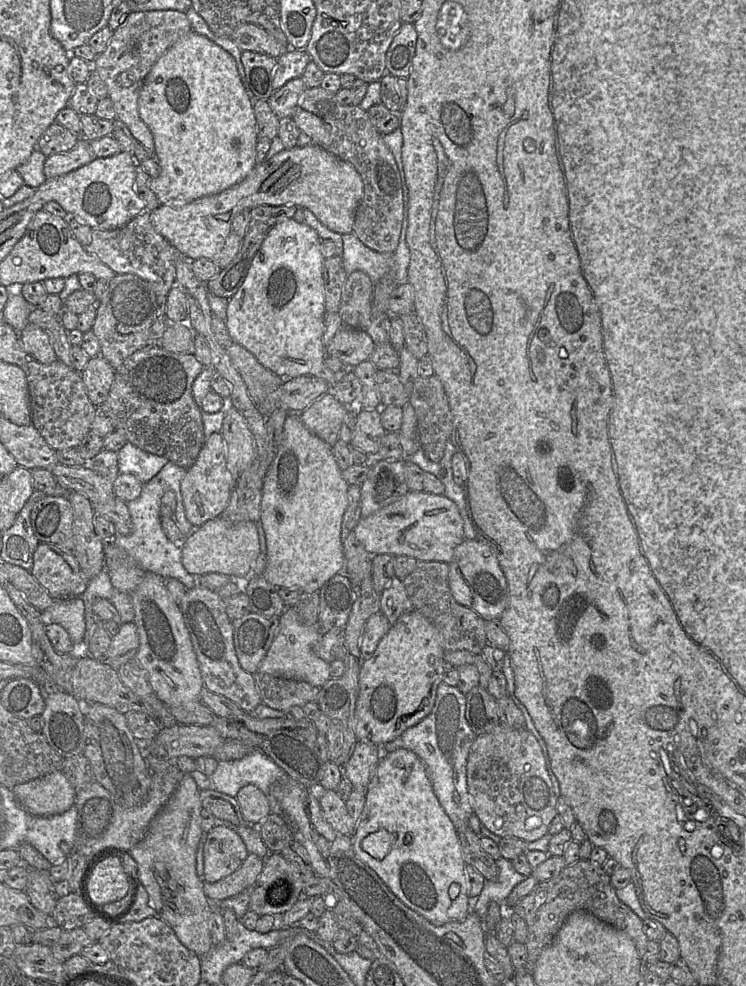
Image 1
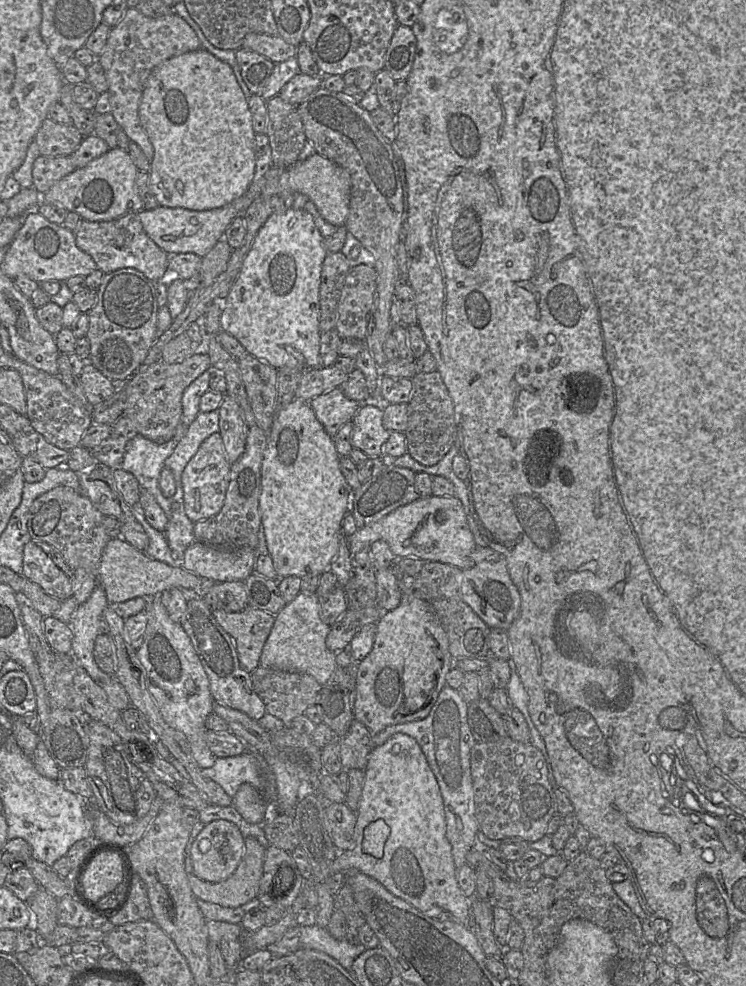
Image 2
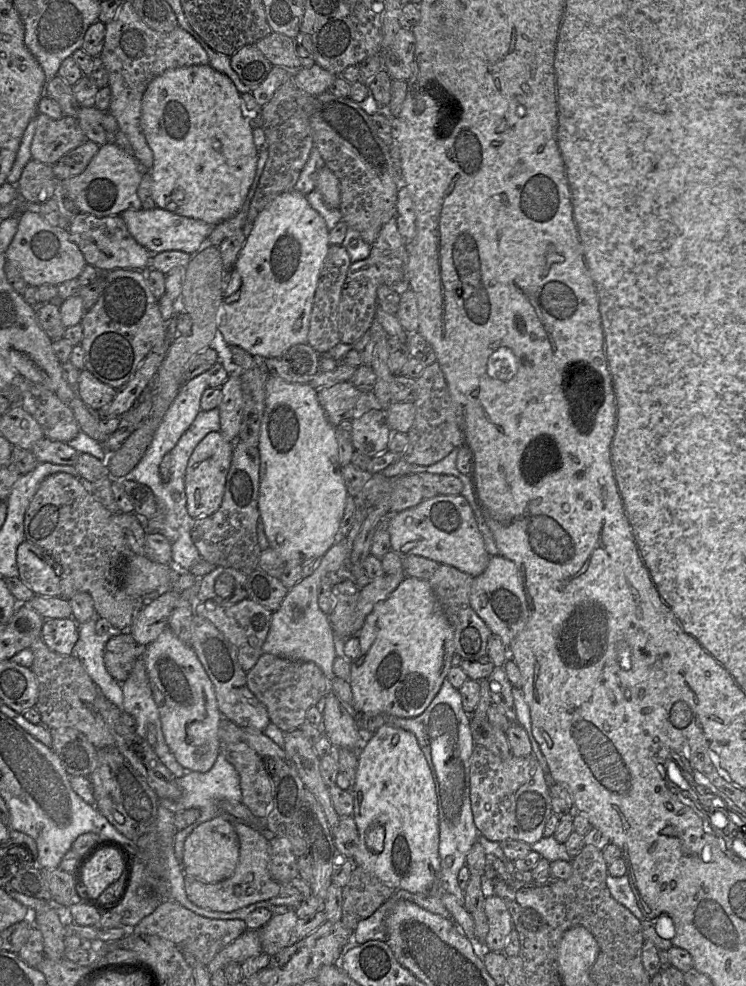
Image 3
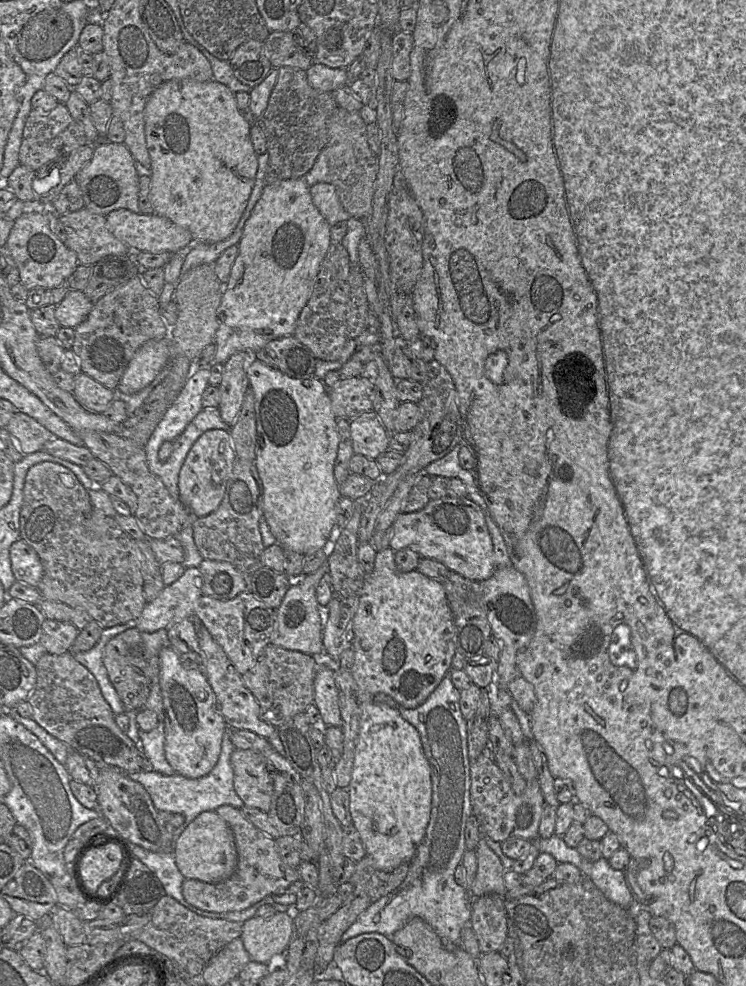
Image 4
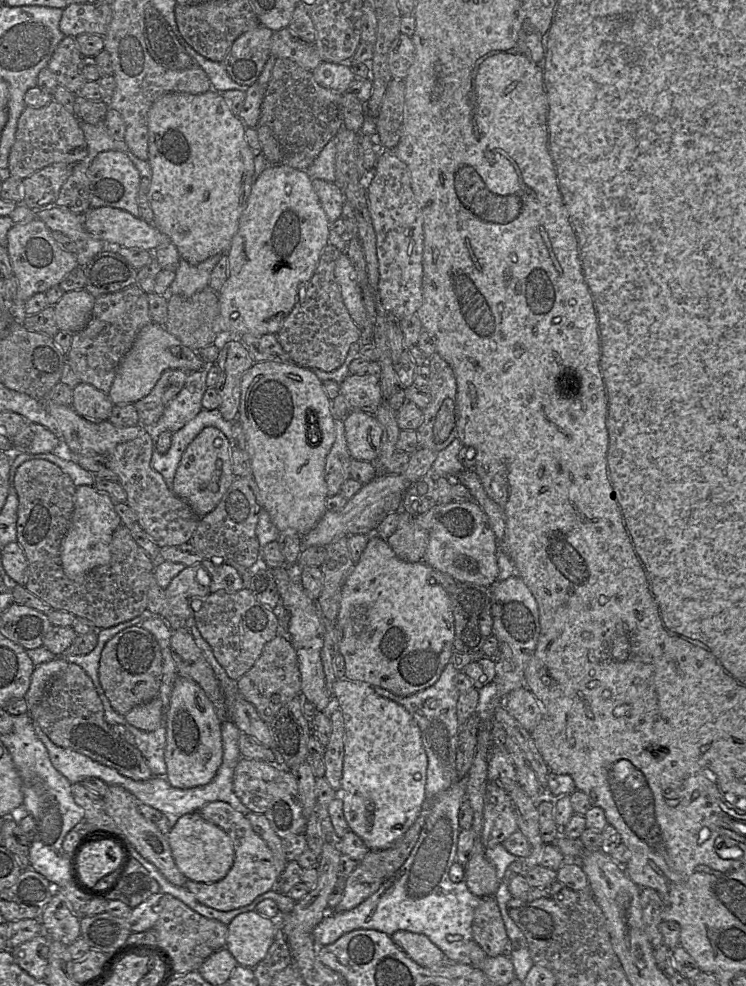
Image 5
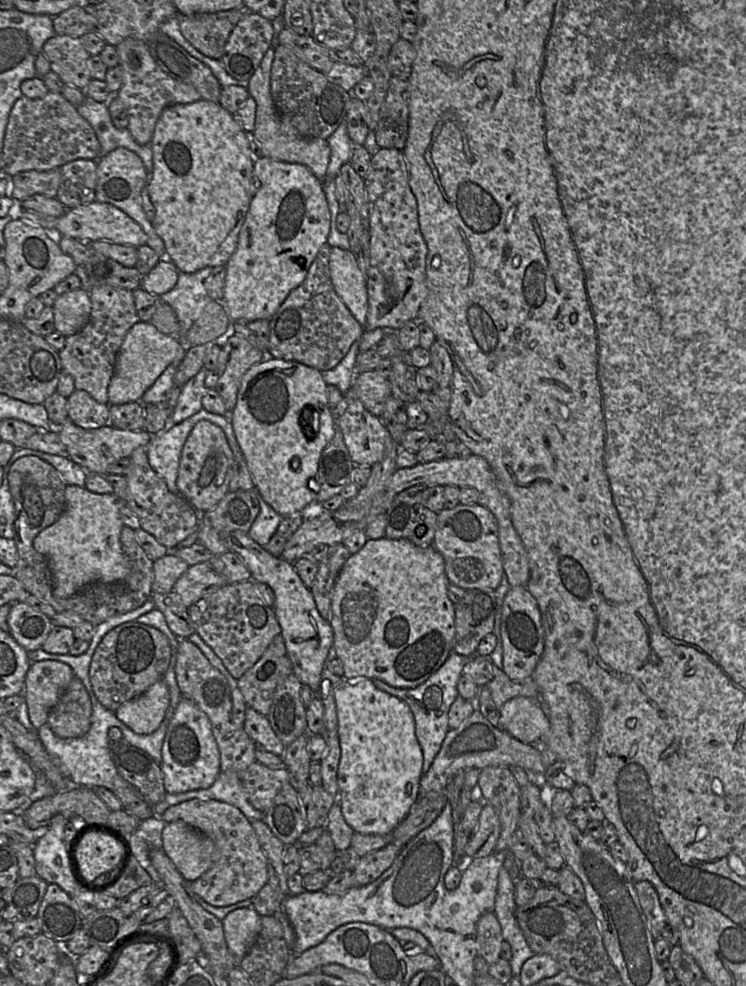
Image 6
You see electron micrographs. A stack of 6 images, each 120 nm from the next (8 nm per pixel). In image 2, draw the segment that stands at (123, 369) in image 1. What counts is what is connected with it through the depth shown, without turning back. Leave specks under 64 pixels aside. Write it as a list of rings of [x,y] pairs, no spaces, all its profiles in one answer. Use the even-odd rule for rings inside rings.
[[[195,351],[183,362],[167,364],[157,361],[142,366],[124,383],[125,407],[121,416],[129,418],[138,434],[162,444],[171,440],[182,415],[182,396],[185,389],[202,373],[212,366],[208,353]]]

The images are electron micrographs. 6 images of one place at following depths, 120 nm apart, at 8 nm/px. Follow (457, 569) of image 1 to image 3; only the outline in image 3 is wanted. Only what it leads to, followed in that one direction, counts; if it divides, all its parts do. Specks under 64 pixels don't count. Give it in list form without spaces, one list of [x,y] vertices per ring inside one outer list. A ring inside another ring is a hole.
[[[501,555],[490,556],[485,571],[472,580],[470,604],[492,634],[498,635],[504,645],[509,647],[528,620],[528,602],[514,562]]]

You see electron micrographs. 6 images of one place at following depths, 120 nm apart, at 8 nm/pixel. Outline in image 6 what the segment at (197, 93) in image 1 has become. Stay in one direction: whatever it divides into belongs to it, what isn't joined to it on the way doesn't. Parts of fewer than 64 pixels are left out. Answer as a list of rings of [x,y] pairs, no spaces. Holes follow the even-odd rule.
[[[200,99],[189,104],[174,104],[166,107],[160,114],[151,140],[153,153],[153,171],[149,176],[148,194],[155,208],[155,218],[151,222],[156,233],[163,240],[166,256],[174,263],[180,272],[195,273],[205,267],[226,265],[234,253],[238,243],[238,236],[244,223],[250,202],[255,193],[254,163],[255,158],[250,150],[242,126],[233,119],[233,114],[224,109],[220,103]]]

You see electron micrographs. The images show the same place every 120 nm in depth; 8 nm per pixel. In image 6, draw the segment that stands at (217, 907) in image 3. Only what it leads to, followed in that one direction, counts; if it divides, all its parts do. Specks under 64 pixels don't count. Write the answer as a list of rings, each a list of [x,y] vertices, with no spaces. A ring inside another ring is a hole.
[[[191,799],[166,809],[161,816],[166,823],[181,820],[210,838],[217,849],[217,860],[213,866],[191,883],[194,893],[215,907],[225,907],[255,897],[268,883],[266,857],[248,818],[236,807],[217,800]]]

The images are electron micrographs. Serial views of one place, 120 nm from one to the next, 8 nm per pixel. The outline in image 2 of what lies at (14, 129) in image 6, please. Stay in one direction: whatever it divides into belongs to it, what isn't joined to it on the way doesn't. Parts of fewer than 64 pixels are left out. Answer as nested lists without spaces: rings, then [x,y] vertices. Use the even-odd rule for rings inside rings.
[[[46,118],[34,141],[39,147],[41,156],[70,156],[83,138],[73,124],[61,124]]]

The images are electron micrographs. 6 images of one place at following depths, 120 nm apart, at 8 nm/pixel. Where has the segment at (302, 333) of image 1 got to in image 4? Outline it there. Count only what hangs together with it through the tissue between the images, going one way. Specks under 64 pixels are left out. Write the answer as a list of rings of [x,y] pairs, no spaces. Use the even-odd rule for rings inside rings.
[[[303,178],[281,180],[270,185],[265,185],[259,200],[252,210],[249,219],[245,223],[241,239],[238,243],[239,253],[232,265],[228,282],[223,284],[224,291],[220,306],[218,307],[219,325],[214,342],[216,346],[215,356],[207,366],[199,367],[212,367],[216,364],[224,364],[230,356],[237,352],[249,352],[253,354],[272,340],[286,336],[293,336],[299,315],[311,297],[320,265],[324,260],[331,243],[331,226],[314,205],[310,193],[310,186]]]

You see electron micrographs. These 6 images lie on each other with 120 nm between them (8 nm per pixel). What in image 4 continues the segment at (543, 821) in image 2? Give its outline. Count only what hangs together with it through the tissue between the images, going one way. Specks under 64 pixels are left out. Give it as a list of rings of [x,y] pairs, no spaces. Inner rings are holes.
[[[490,746],[488,751],[482,752],[471,762],[470,778],[472,814],[477,818],[483,836],[499,843],[509,838],[529,841],[539,838],[538,830],[546,803],[538,779],[527,781],[525,790],[516,794],[495,763]]]

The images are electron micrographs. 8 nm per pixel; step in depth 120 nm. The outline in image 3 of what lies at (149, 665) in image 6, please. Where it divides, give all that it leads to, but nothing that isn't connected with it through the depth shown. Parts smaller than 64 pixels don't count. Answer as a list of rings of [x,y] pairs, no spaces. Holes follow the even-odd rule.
[[[129,630],[107,641],[104,651],[104,664],[109,674],[119,683],[125,682],[139,656],[140,646],[135,642]]]

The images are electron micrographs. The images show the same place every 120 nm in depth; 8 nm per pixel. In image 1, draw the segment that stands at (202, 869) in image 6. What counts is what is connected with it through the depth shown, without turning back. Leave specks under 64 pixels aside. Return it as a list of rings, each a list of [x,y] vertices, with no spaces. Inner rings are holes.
[[[215,826],[204,843],[204,880],[215,883],[237,870],[249,852],[242,838],[232,829]]]

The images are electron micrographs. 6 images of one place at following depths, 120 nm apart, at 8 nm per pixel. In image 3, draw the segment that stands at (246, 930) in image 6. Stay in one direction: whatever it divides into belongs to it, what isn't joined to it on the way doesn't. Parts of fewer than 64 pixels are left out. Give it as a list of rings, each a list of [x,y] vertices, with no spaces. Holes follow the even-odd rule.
[[[294,910],[272,915],[270,920],[258,929],[262,952],[273,956],[290,945],[292,931],[297,920]]]

